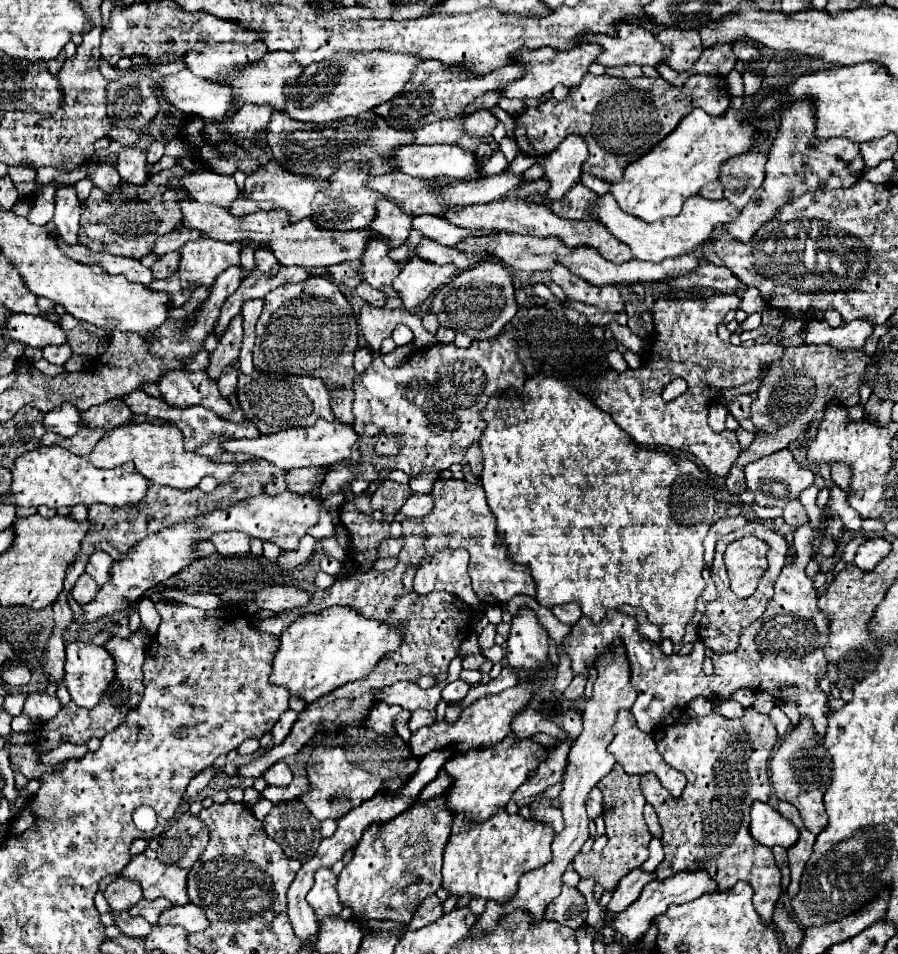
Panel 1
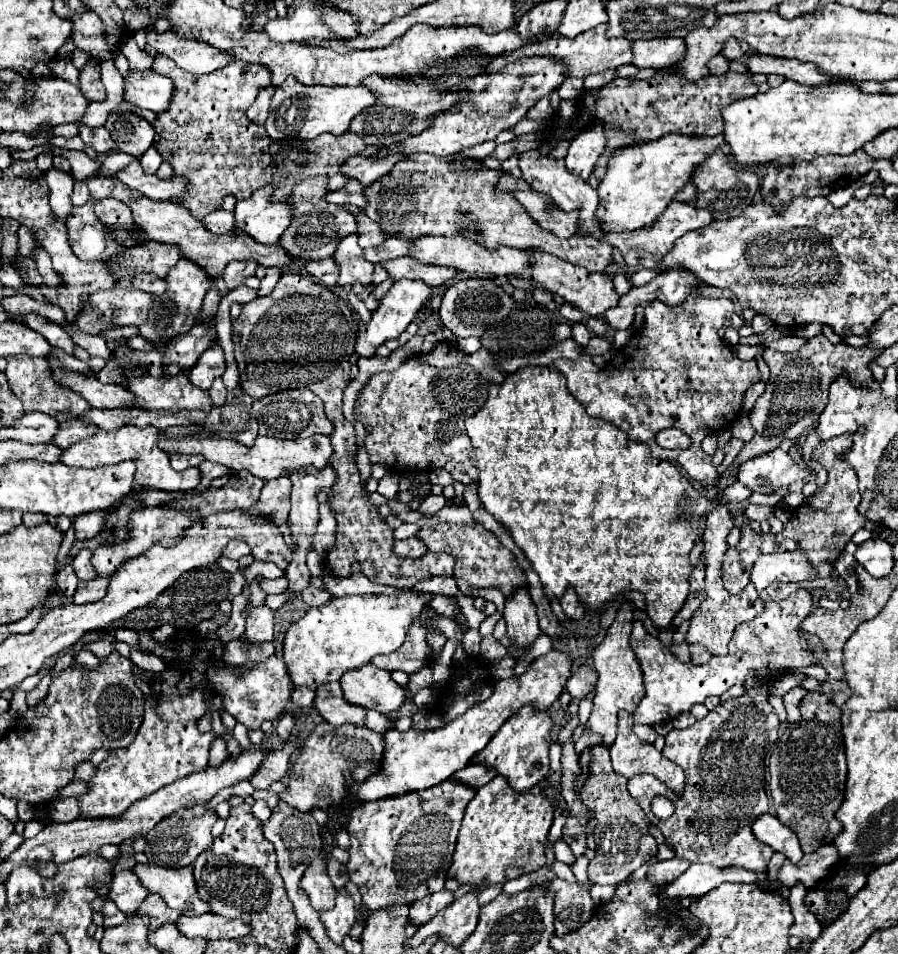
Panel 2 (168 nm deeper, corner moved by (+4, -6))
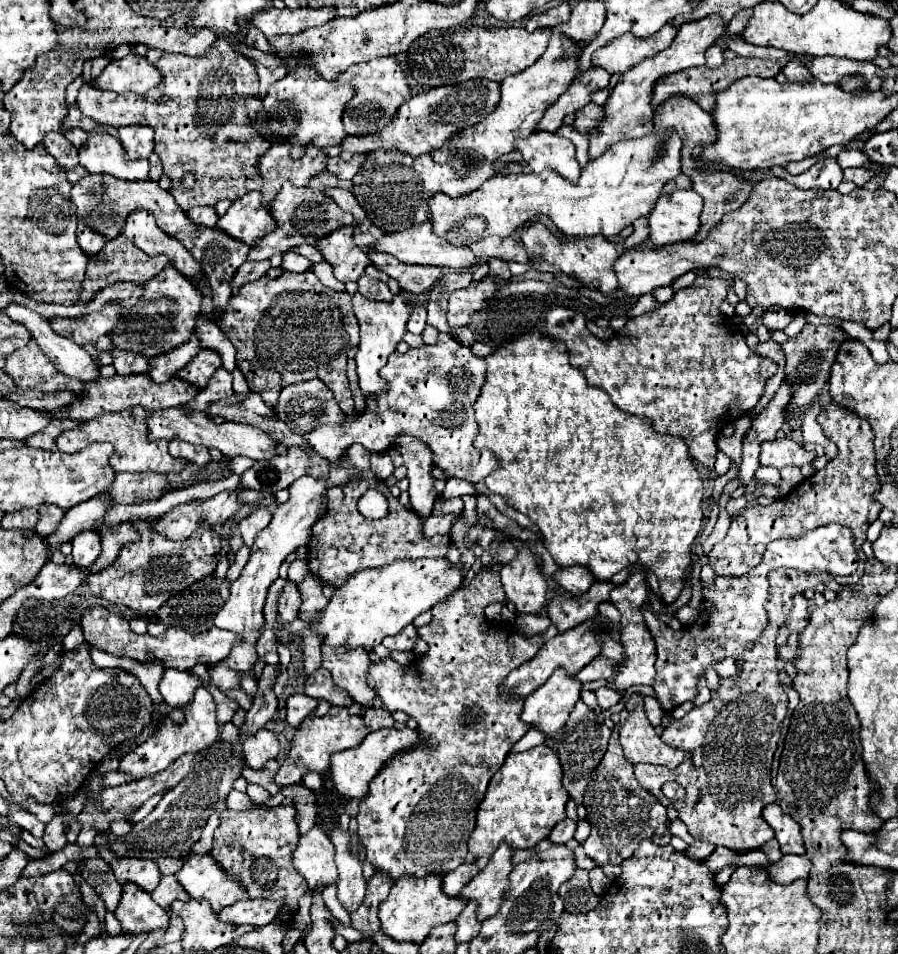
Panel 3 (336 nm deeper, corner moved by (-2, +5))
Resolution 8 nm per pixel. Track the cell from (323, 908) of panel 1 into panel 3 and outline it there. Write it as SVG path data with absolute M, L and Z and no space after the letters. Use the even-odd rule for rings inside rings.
M312 827L308 833L300 835L292 857L294 867L306 879L310 889L336 883L338 873L334 863L334 847L320 827Z

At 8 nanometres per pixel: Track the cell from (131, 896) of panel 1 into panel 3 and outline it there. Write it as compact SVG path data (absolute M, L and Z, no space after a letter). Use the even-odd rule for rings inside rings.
M114 859L110 861L110 869L118 883L132 881L144 891L154 891L160 883L160 869L150 859Z

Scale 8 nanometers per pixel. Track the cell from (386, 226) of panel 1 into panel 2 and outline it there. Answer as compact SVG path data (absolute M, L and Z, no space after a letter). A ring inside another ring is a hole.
M346 206L354 216L356 216L356 222L358 222L358 236L360 236L360 246L362 248L372 248L372 246L380 246L388 234L384 234L384 230L366 216L366 212L358 206Z

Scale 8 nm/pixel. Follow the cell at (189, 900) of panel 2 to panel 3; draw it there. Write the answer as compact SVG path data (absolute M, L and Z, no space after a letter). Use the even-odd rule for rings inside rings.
M210 853L190 855L176 877L192 897L208 899L214 911L222 911L240 899L248 899L244 885L230 877Z

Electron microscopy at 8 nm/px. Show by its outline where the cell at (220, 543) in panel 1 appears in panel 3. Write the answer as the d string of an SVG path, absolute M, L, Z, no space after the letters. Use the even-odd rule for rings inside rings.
M256 509L252 511L246 519L240 521L240 533L242 533L242 539L244 539L244 545L252 545L254 543L254 537L264 529L268 527L272 519L272 513L268 509Z

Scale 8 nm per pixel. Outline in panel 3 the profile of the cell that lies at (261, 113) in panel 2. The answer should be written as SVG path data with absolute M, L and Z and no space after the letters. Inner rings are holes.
M252 61L252 63L254 63L254 67L256 67L256 71L258 71L258 77L260 77L260 97L266 95L268 87L270 87L274 81L278 81L280 77L284 77L284 75L288 73L286 65L280 65L278 69L268 69L268 67L264 67L264 65L256 63L256 61Z

